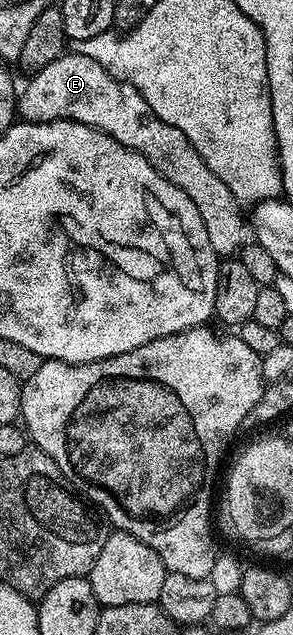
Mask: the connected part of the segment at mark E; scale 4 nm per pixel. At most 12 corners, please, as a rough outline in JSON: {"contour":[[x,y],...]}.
{"contour":[[61,55],[16,99],[25,122],[71,119],[140,153],[200,209],[218,256],[248,223],[176,125],[92,57]]}

